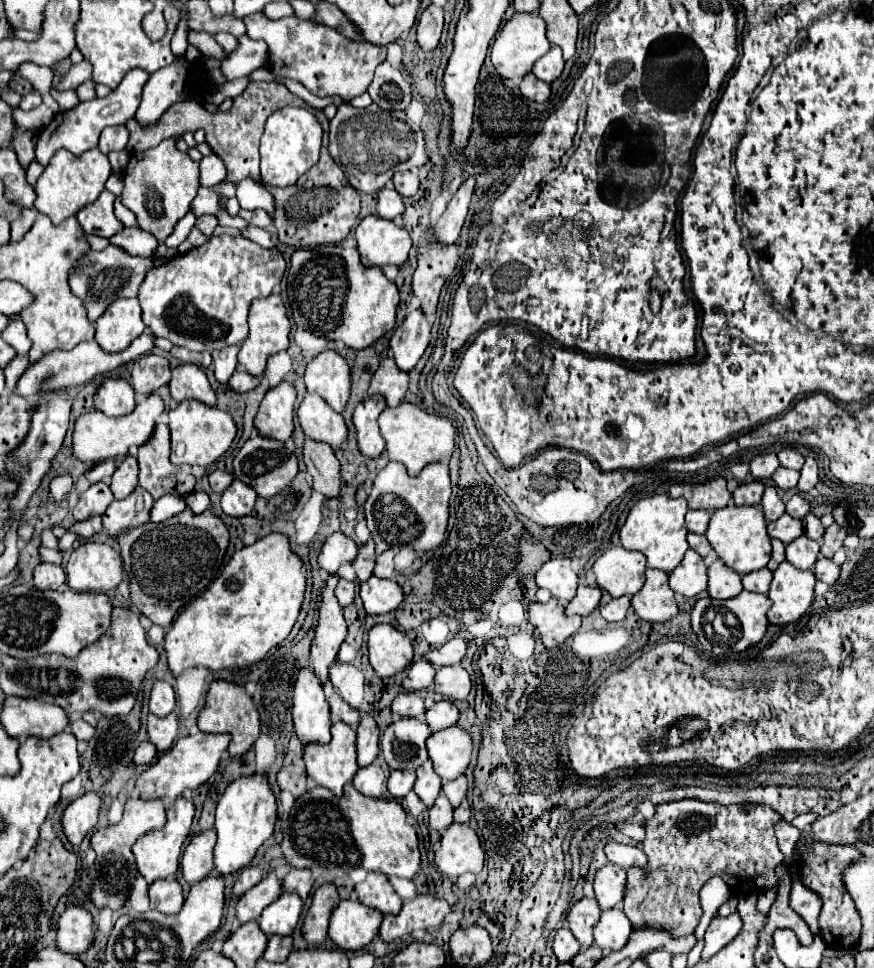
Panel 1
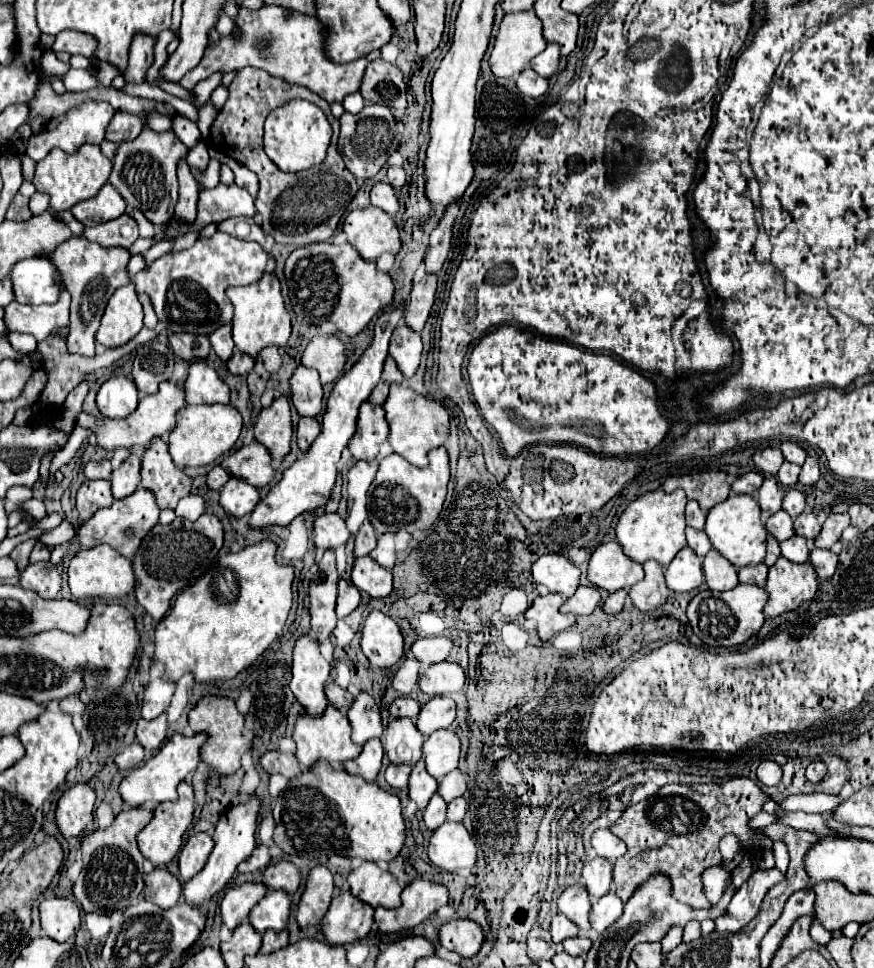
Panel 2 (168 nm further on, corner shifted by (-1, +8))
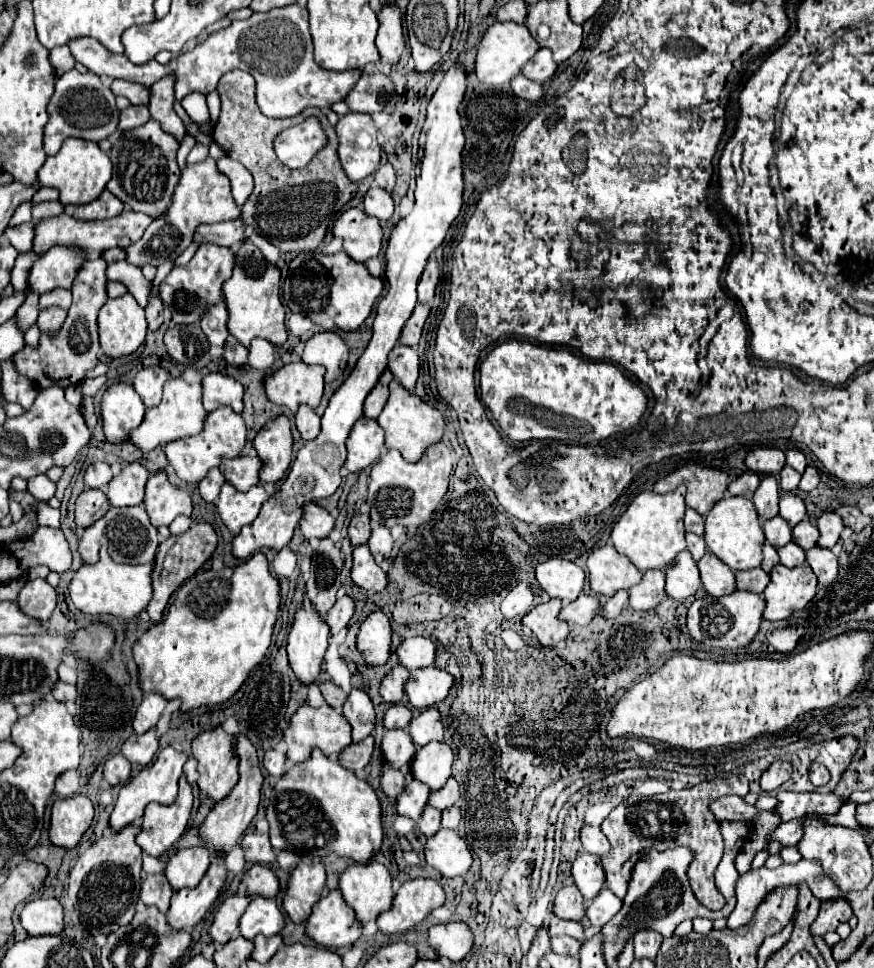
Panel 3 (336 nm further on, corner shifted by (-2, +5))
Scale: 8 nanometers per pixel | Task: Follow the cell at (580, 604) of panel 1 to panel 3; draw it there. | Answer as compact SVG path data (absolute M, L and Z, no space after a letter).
M580 595L576 601L572 601L570 605L566 605L562 611L560 611L560 619L562 621L568 621L568 623L574 623L574 625L588 625L594 615L598 613L598 599L596 595Z

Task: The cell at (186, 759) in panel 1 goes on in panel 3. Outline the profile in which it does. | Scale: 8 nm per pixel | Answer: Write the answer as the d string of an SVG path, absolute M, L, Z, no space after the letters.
M166 747L162 749L156 759L146 765L134 779L130 779L118 793L118 801L116 801L116 807L114 811L110 813L110 819L108 819L108 825L112 831L120 831L122 827L134 823L136 819L140 819L144 815L144 809L148 803L156 801L156 803L164 803L164 805L170 805L174 803L176 799L176 793L178 793L178 779L182 775L182 765L186 763L186 755L180 753L180 751L174 751L172 747Z

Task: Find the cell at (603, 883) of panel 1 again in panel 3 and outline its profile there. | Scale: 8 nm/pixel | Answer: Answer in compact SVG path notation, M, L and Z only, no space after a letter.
M590 853L580 855L572 863L572 877L574 877L574 883L580 889L582 897L586 901L594 899L594 895L598 895L598 891L602 889L602 883L604 883L604 869L602 869L600 857L590 855Z

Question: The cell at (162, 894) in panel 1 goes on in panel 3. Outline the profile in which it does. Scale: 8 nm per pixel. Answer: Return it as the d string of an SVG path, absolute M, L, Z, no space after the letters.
M156 873L156 875L148 875L142 881L140 899L144 901L144 905L156 905L162 913L166 913L168 907L170 907L172 893L174 893L174 889L170 887L166 875L164 873Z

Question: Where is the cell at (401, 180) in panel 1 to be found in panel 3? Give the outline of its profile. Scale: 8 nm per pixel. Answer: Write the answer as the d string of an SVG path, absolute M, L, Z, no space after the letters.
M390 163L378 167L378 171L374 173L374 183L376 183L378 187L382 187L384 191L392 191L392 189L394 189L396 175L394 175L394 169L392 169Z

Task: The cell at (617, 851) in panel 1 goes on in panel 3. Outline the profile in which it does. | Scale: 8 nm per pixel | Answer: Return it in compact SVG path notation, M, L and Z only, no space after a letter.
M582 827L580 829L580 841L588 853L594 855L606 855L610 851L608 839L602 835L600 827Z

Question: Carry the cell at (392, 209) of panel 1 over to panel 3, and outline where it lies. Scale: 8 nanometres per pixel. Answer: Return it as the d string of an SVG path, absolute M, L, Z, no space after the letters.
M370 187L364 195L364 209L366 209L366 215L376 217L380 221L388 221L394 213L394 201L390 193L386 193L384 189Z

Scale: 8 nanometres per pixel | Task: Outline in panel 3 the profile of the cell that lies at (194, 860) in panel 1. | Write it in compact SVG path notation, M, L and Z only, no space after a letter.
M190 847L180 849L176 855L170 857L164 875L174 891L184 887L194 887L200 883L204 873L210 867L210 853L206 847Z

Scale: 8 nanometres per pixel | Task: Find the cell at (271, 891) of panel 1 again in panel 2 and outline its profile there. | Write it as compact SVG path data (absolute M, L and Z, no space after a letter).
M249 882L249 884L241 884L237 888L229 888L221 902L223 924L229 930L233 930L241 922L245 922L251 908L261 900L261 896L265 896L265 892L267 892L267 888L261 882Z

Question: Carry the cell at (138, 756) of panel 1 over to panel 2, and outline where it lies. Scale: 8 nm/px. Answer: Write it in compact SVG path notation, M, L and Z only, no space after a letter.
M133 742L133 744L129 744L121 754L117 754L115 762L117 762L117 766L123 770L123 768L131 768L131 766L141 764L143 758L145 758L145 748L141 748L141 744Z

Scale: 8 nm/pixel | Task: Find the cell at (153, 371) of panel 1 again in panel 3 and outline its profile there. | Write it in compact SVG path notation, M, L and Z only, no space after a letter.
M146 367L134 379L134 389L142 397L144 405L156 407L162 399L162 385L168 381L168 371L164 367Z

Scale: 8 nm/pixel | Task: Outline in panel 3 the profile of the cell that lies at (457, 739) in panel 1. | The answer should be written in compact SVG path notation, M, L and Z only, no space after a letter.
M428 743L424 745L412 759L410 771L416 781L422 781L432 791L438 791L446 785L450 777L450 767L454 761L454 753L444 743Z

